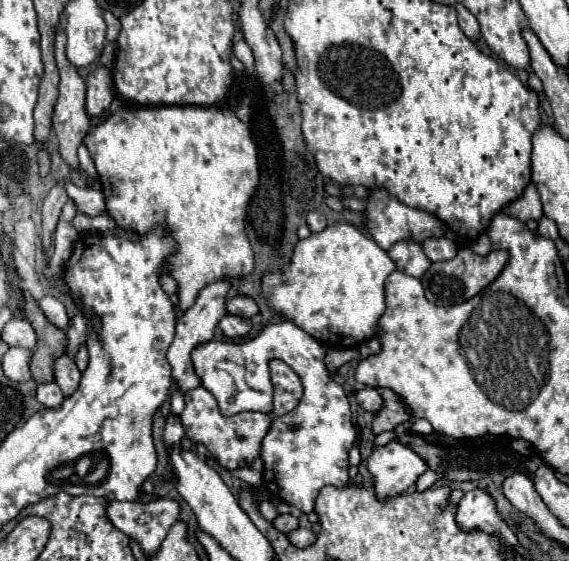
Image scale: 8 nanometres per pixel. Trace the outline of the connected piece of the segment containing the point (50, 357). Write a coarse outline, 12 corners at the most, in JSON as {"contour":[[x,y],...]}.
{"contour":[[23,290],[25,318],[37,334],[29,370],[53,380],[53,360],[65,354],[65,332],[53,326]]}

